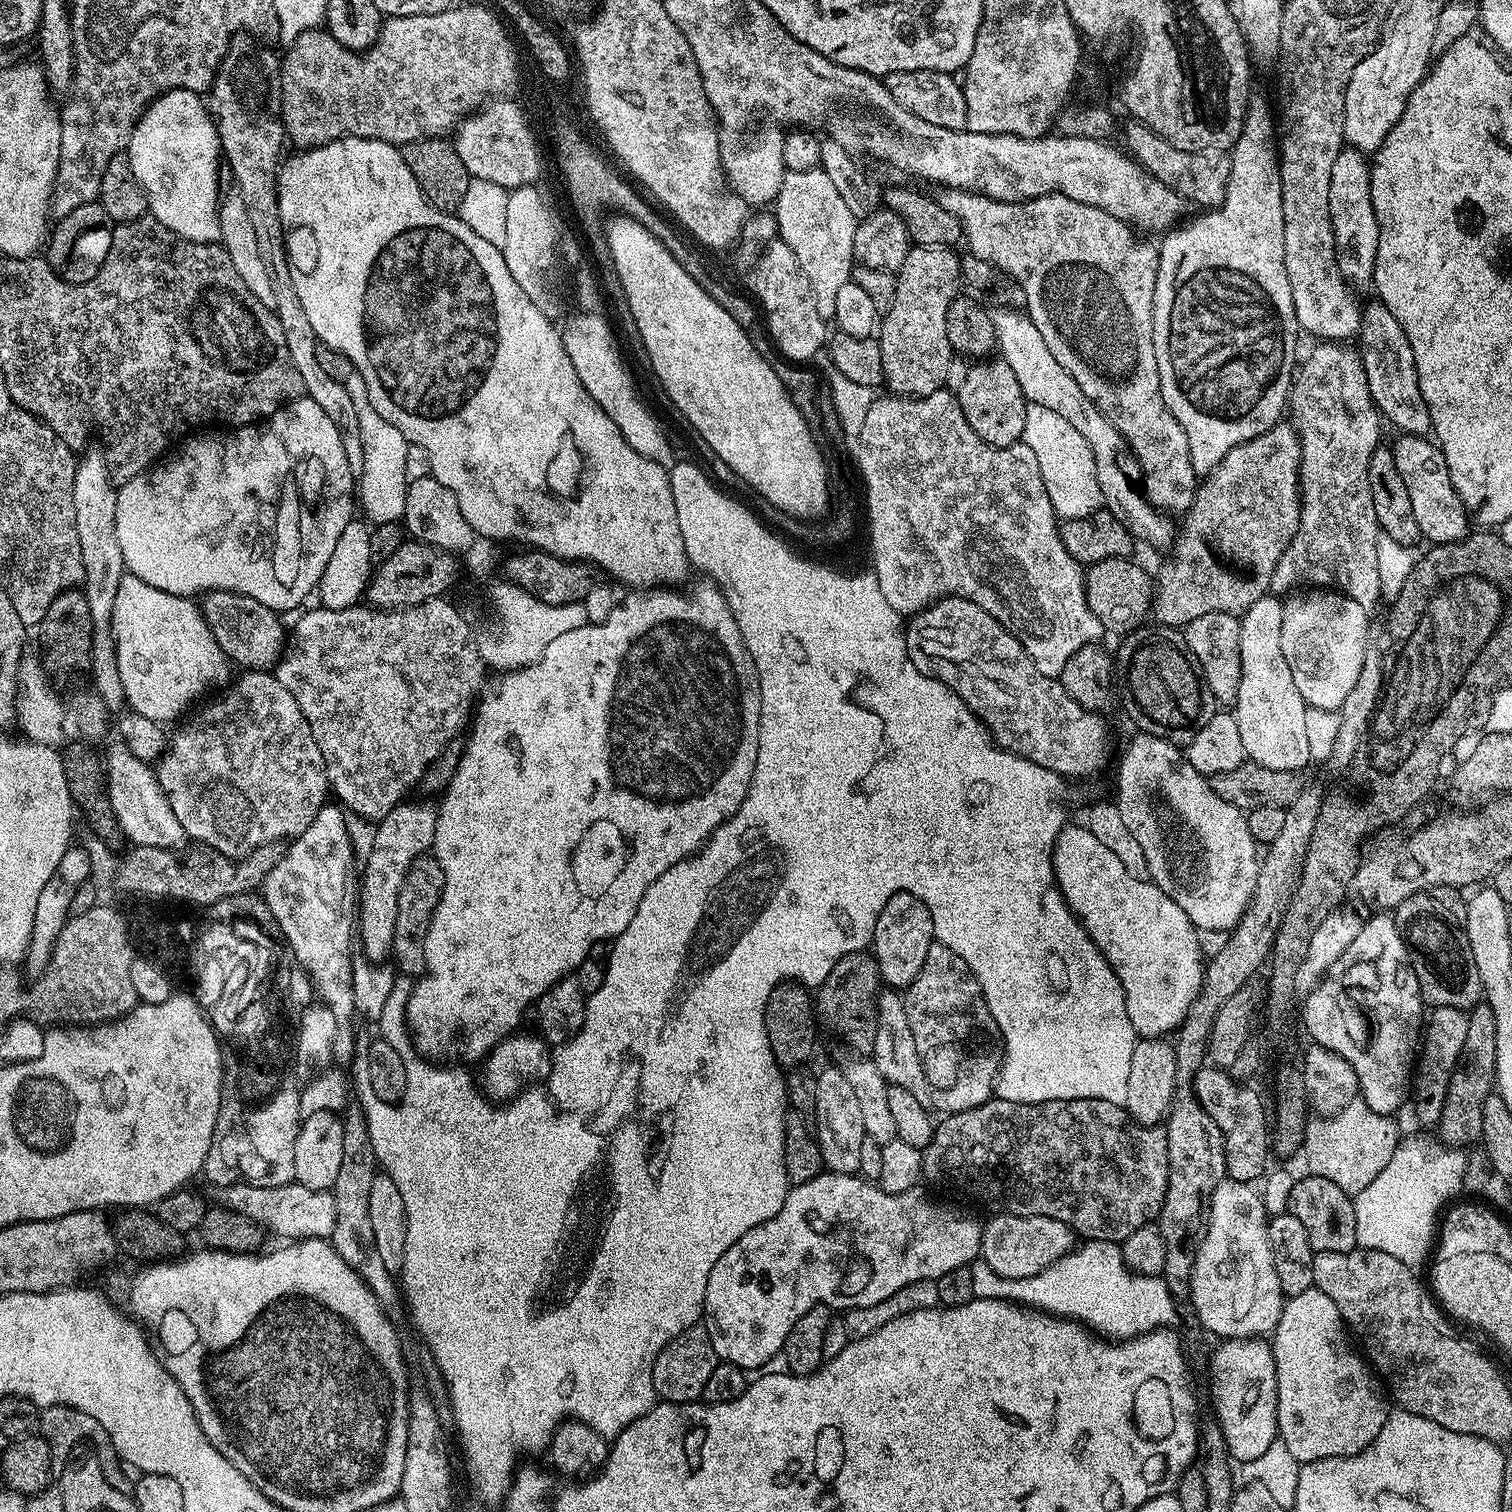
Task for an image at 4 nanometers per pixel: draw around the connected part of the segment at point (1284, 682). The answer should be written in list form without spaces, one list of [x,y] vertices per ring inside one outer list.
[[[1269,594],[1258,598],[1240,620],[1240,685],[1234,715],[1238,734],[1242,734],[1244,755],[1251,763],[1270,766],[1270,770],[1300,772],[1312,760],[1306,739],[1309,707],[1298,692],[1282,654],[1282,614],[1283,603]]]

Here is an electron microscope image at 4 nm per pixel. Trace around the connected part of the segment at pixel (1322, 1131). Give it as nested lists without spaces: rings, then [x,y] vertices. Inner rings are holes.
[[[1362,1098],[1351,1100],[1341,1112],[1335,1112],[1329,1118],[1313,1117],[1305,1127],[1302,1149],[1303,1155],[1306,1154],[1307,1171],[1337,1183],[1354,1198],[1374,1182],[1400,1144],[1402,1133],[1394,1121],[1392,1116],[1378,1115],[1370,1110]]]

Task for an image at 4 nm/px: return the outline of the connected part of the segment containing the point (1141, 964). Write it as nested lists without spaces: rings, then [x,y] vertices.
[[[1069,823],[1058,834],[1052,847],[1052,865],[1056,871],[1056,885],[1060,887],[1060,892],[1064,895],[1064,901],[1068,903],[1069,910],[1079,918],[1081,926],[1094,942],[1094,946],[1098,946],[1098,950],[1104,955],[1106,962],[1110,962],[1110,966],[1114,970],[1117,985],[1124,991],[1126,1014],[1130,1018],[1130,1026],[1134,1026],[1137,1037],[1164,1038],[1175,1033],[1179,1029],[1180,1023],[1186,1018],[1190,1006],[1198,998],[1200,988],[1204,985],[1204,969],[1206,967],[1206,956],[1200,953],[1201,933],[1190,922],[1190,918],[1186,918],[1186,910],[1182,910],[1182,906],[1178,906],[1178,902],[1174,902],[1174,898],[1167,896],[1157,884],[1152,883],[1151,879],[1134,878],[1134,874],[1130,874],[1130,870],[1126,870],[1126,866],[1122,866],[1118,857],[1102,842],[1098,842],[1098,838],[1094,838],[1094,834],[1090,834],[1090,830],[1083,823]]]

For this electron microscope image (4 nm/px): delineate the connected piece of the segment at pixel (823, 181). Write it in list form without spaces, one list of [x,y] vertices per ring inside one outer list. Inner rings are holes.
[[[820,167],[801,172],[789,171],[774,201],[774,215],[778,239],[794,250],[798,266],[810,282],[818,302],[818,314],[828,322],[835,315],[835,299],[843,284],[852,280],[852,269],[855,265],[853,254],[854,242],[858,235],[858,221],[850,214],[838,186],[826,178]],[[776,208],[776,209],[775,209]]]

